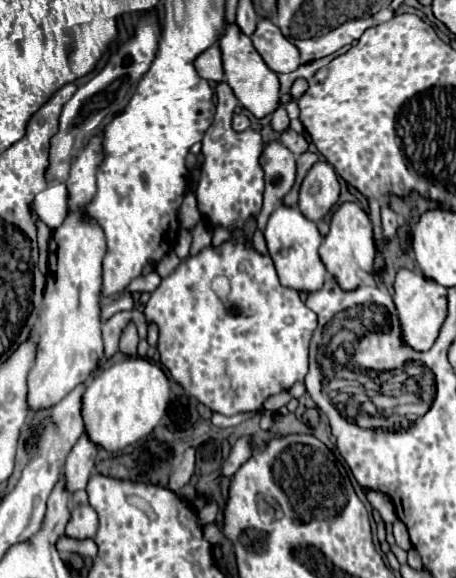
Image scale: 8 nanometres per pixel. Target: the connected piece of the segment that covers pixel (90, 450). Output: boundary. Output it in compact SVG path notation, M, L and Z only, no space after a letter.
M83 434L79 442L73 446L73 450L67 456L65 462L65 490L69 494L81 490L87 486L93 470L95 470L95 456L97 456L97 446L89 442L89 438Z

